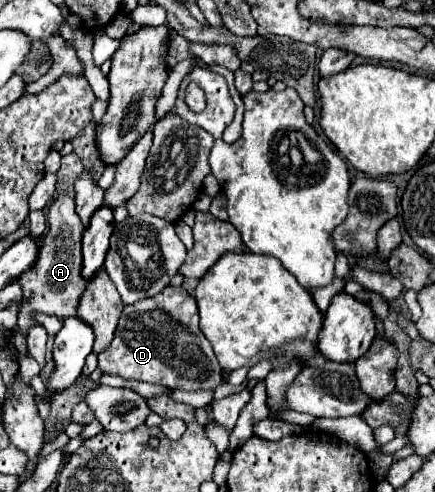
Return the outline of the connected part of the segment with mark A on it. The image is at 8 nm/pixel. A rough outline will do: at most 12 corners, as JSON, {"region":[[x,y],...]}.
{"region":[[75,201],[47,213],[41,257],[17,279],[17,329],[77,315],[85,291]]}

